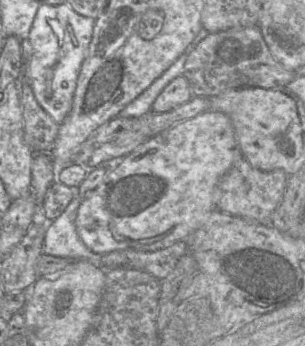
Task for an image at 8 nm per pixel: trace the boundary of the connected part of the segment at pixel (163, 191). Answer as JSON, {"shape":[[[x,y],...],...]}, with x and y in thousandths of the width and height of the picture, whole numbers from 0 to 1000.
{"shape":[[[682,318],[643,338],[580,355],[554,373],[485,399],[446,434],[403,454],[380,480],[351,488],[338,523],[308,549],[289,552],[266,578],[246,636],[252,673],[266,697],[295,723],[325,734],[416,717],[495,728],[544,717],[574,699],[610,694],[639,665],[672,645],[682,624],[705,607],[702,552],[718,517],[793,457],[761,350],[741,329],[721,321]]]}

